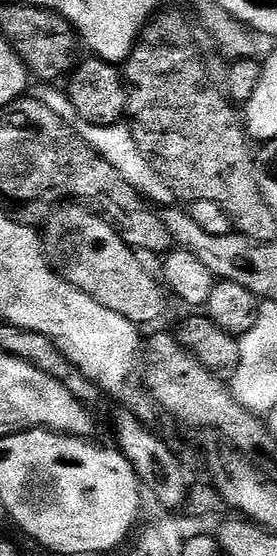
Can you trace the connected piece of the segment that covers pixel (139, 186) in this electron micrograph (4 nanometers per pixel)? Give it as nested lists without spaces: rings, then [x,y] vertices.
[[[41,86],[41,89],[35,92],[35,96],[48,109],[53,110],[55,114],[63,118],[63,122],[71,130],[77,132],[103,159],[115,166],[115,169],[119,170],[123,178],[146,201],[152,202],[157,206],[169,206],[174,203],[175,197],[171,186],[167,186],[167,182],[163,182],[163,178],[159,178],[159,174],[155,174],[155,166],[151,166],[151,162],[147,162],[147,158],[139,150],[139,146],[133,137],[132,127],[128,123],[122,122],[120,124],[112,124],[111,126],[95,126],[94,124],[83,122],[83,118],[79,118],[79,114],[71,106],[68,95],[62,89],[60,92],[57,86]]]

